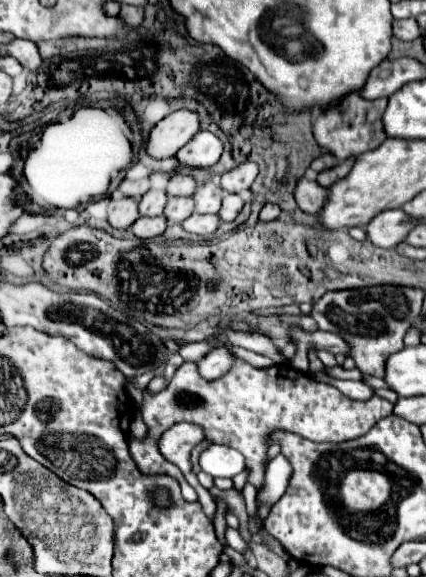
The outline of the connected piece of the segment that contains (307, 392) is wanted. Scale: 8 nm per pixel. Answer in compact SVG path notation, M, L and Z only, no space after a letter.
M237 359L237 363L227 375L212 382L206 382L201 377L197 363L185 361L175 371L169 385L157 395L149 395L147 389L144 389L140 409L142 419L147 425L147 437L137 439L135 435L129 435L131 457L135 459L143 475L169 475L177 479L181 485L183 499L191 503L195 501L195 489L183 479L179 467L169 463L157 449L157 439L161 437L161 433L179 421L195 423L203 429L205 439L241 451L245 457L247 481L259 487L263 483L265 473L265 437L271 431L283 429L307 437L311 441L341 443L365 435L379 419L391 415L393 403L381 397L371 397L369 401L353 401L345 397L337 387L327 385L323 381L315 381L313 377L293 369L291 365L255 369L249 363Z

